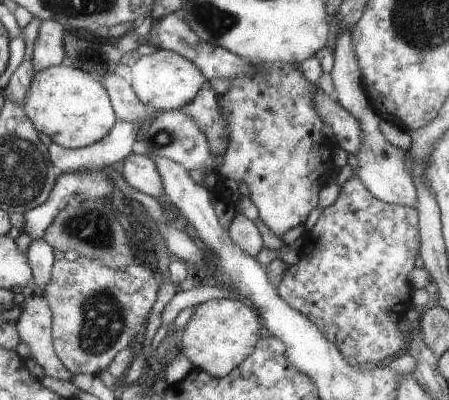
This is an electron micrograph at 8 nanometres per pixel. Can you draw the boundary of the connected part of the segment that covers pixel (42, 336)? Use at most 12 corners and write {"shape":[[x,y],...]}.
{"shape":[[27,297],[16,319],[30,358],[46,376],[69,380],[52,341],[47,299]]}

